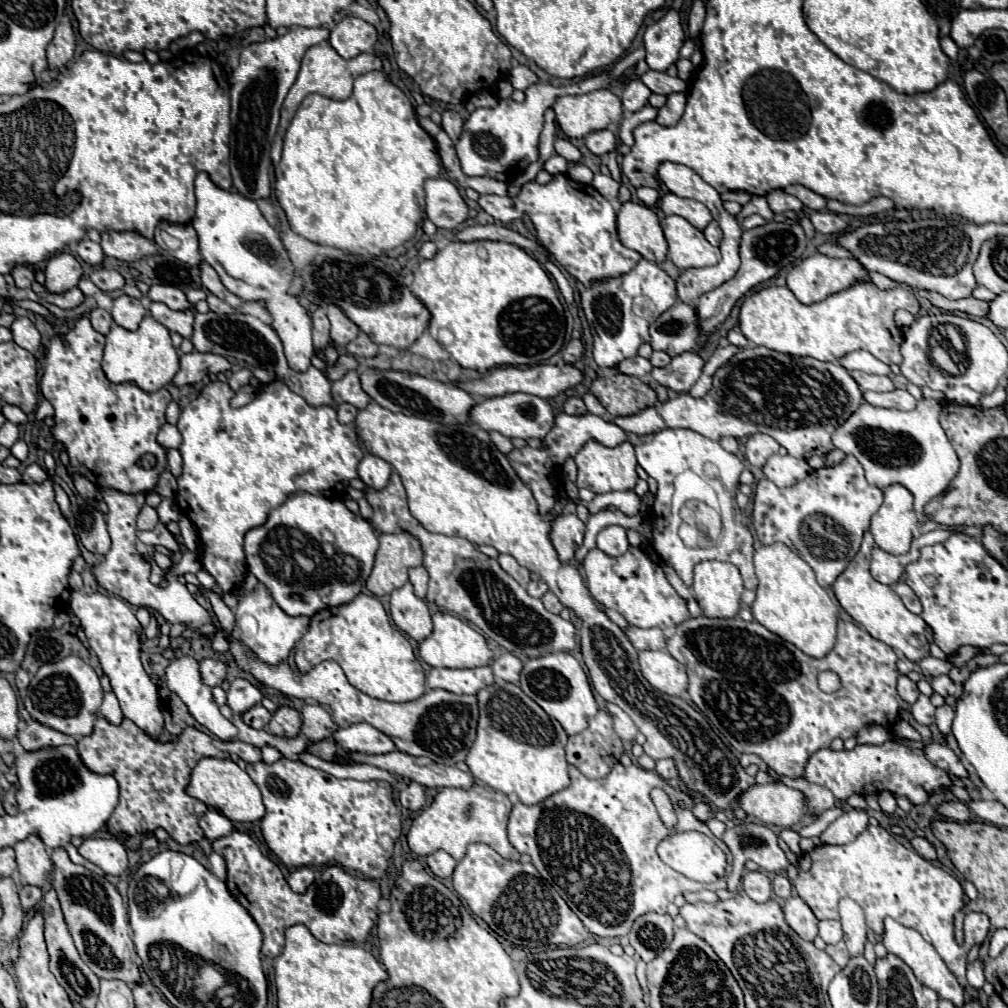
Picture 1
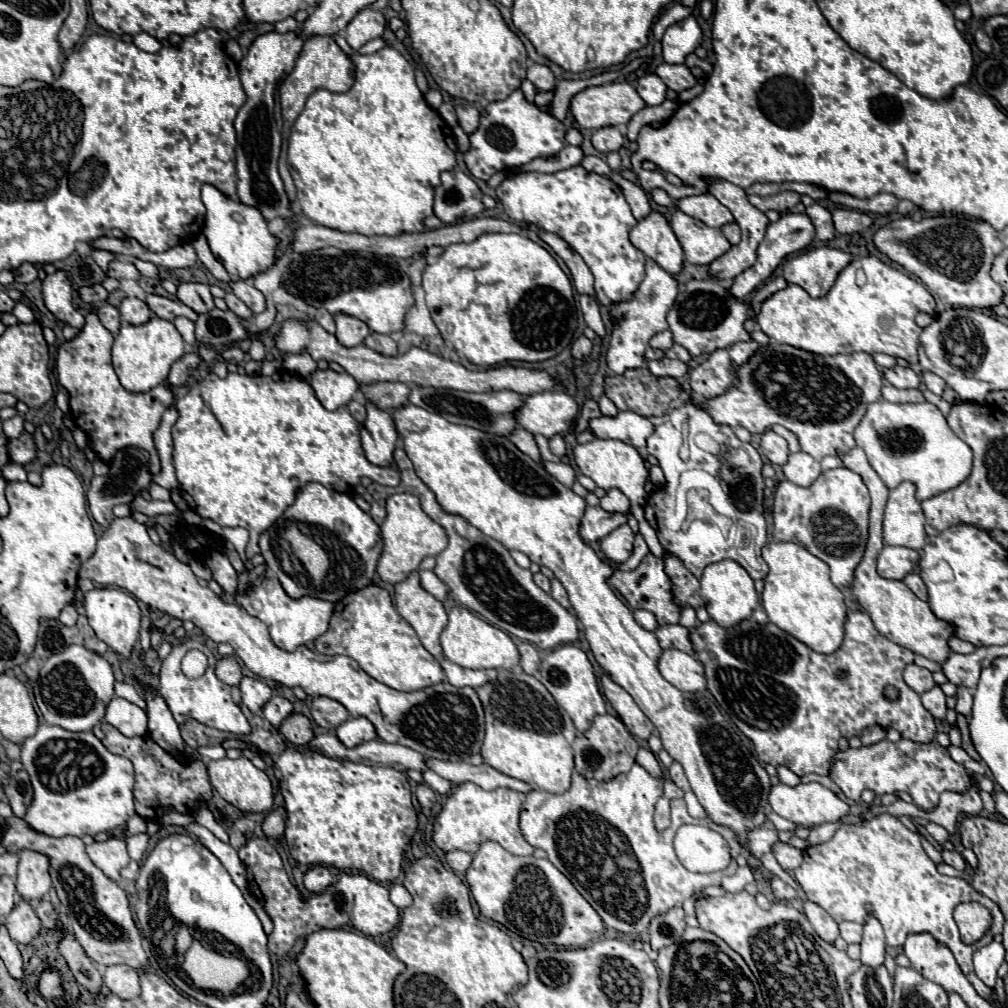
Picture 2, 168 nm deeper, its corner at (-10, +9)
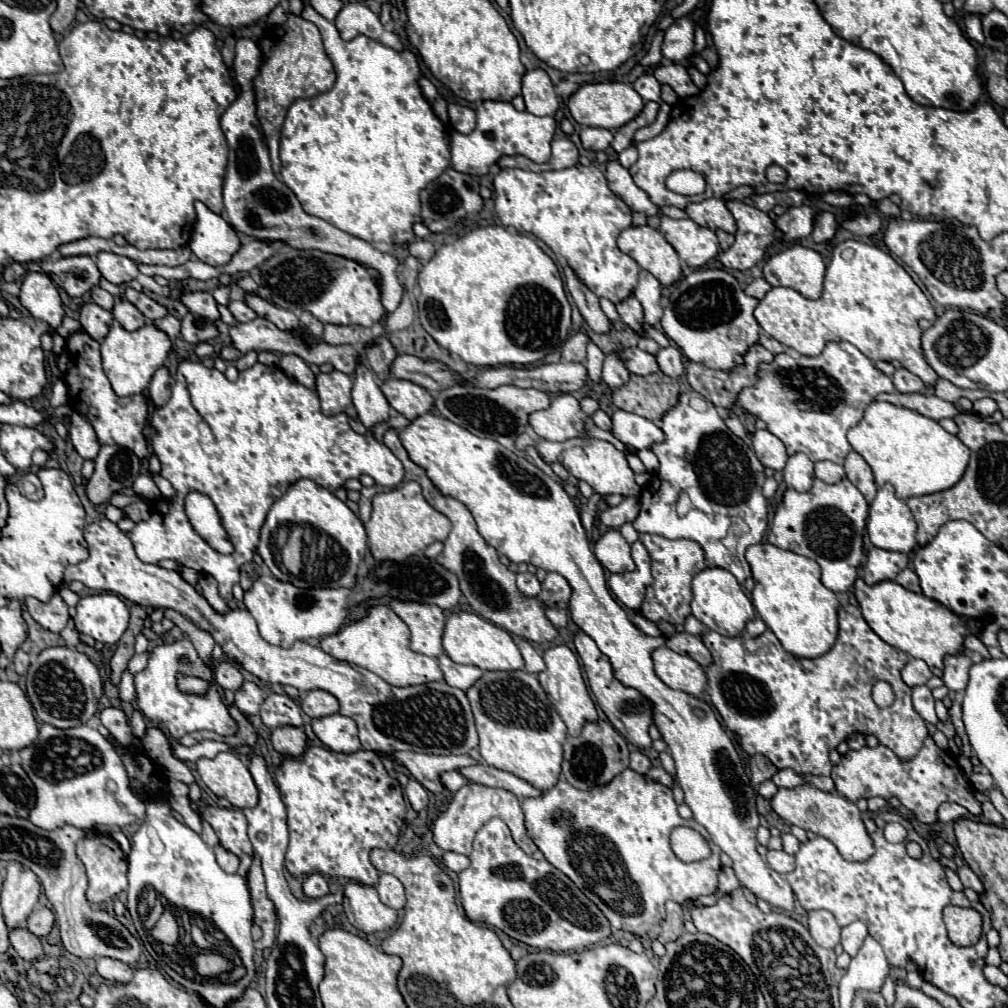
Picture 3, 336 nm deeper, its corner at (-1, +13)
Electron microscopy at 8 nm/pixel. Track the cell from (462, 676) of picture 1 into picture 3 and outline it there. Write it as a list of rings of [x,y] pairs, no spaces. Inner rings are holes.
[[[445,653],[439,655],[439,667],[443,671],[445,681],[451,687],[457,687],[457,689],[463,689],[463,691],[467,691],[483,675],[483,669],[473,667],[473,665],[457,665]]]

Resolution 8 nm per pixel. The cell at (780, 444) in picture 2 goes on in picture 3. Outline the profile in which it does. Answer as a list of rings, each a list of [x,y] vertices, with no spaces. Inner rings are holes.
[[[757,429],[753,433],[753,449],[757,453],[757,459],[765,467],[775,469],[775,471],[783,469],[787,463],[787,457],[789,457],[781,439],[771,435],[771,431],[767,431],[767,429]]]

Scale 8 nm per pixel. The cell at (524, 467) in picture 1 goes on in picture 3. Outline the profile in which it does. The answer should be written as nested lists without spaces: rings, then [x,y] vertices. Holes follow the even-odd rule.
[[[617,409],[613,411],[611,419],[613,419],[611,433],[627,447],[649,449],[653,443],[663,441],[663,431],[645,417]]]

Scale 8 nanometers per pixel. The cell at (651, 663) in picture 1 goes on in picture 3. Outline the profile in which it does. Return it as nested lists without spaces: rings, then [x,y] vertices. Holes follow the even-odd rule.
[[[659,647],[653,651],[653,663],[657,677],[671,689],[685,691],[699,697],[705,689],[703,667],[687,655],[671,651],[669,647]]]

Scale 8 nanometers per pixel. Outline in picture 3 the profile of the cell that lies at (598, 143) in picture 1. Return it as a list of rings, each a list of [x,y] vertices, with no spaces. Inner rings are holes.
[[[583,127],[581,129],[581,143],[585,149],[591,151],[605,151],[613,141],[613,133],[601,127]]]

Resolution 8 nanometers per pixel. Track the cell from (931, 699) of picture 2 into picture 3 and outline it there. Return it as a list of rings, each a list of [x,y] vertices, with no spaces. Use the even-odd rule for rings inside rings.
[[[927,685],[915,687],[913,689],[913,707],[915,711],[927,721],[927,723],[937,723],[937,715],[935,715],[935,707],[933,707],[935,699],[931,695],[931,689]]]

